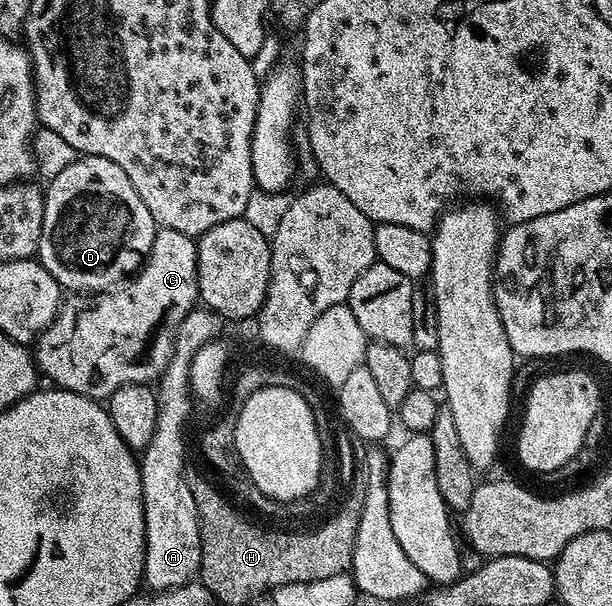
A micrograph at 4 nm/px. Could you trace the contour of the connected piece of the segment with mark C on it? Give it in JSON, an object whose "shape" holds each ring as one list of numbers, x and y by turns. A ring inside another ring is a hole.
{"shape":[[162,228,156,229,155,239,151,245,151,251,147,253,147,257,141,269,130,280,124,281,118,288,112,289,110,292,100,292,98,294,75,294,74,296,60,305,57,316,44,330,42,330,33,343,33,357,36,367,44,379,48,378,48,383,54,384,58,389,68,390,69,392,77,392,86,398,93,398,96,400,106,400,111,397,113,392,117,392,117,388,121,388,125,384,141,384,146,382,148,384,154,383,162,374,164,368,167,366,167,361,171,359,172,347,167,346,151,346,147,350,147,345,151,342,151,337,155,334,155,329,159,325,171,326,176,325,177,319,182,320,189,310,196,309,199,302,199,285,197,284,197,248,195,247,196,239,191,238,185,232,173,232,172,230,165,230],[170,310,175,310,176,318,173,315,167,314]]}

